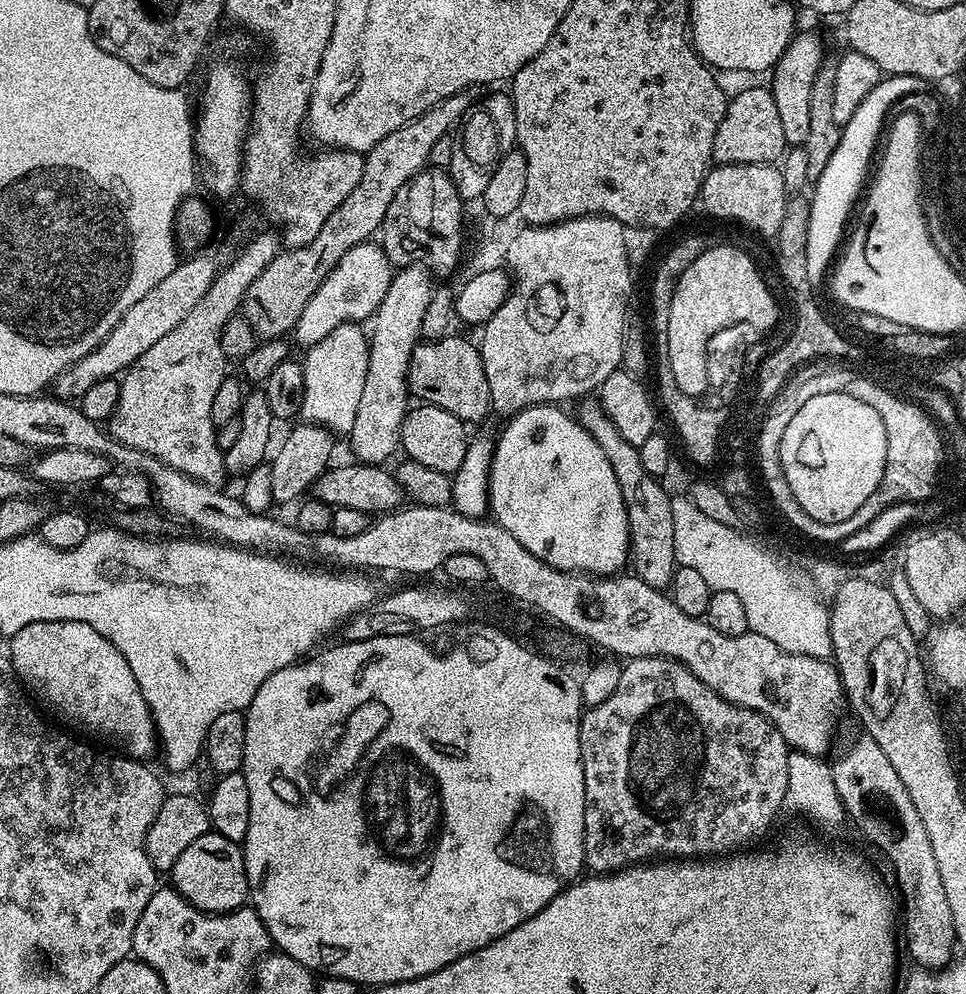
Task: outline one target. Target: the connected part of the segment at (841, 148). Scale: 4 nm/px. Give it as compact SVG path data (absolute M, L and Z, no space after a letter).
M916 75L883 77L878 86L874 86L874 89L870 90L869 94L866 94L865 101L858 106L857 110L854 110L854 115L849 122L841 127L838 147L830 156L826 168L814 182L812 188L814 192L808 210L806 237L804 237L802 242L806 246L806 274L809 285L817 286L816 284L820 283L823 278L825 281L829 268L835 261L837 252L844 240L844 237L842 238L844 226L855 202L857 205L859 201L863 186L870 172L872 164L870 160L875 148L877 151L879 147L893 104L910 93L932 92L933 88L933 81Z

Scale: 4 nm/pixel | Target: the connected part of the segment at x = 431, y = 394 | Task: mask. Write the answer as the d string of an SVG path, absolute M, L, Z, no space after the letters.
M444 336L429 344L417 343L408 363L408 391L417 401L450 410L459 420L471 422L489 415L492 407L486 370L482 370L480 349L460 336Z

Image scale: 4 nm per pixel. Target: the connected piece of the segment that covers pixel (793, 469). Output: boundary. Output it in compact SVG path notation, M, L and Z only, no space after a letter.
M848 391L819 394L794 414L782 436L780 452L786 482L790 482L790 489L794 490L794 498L798 498L799 505L810 517L822 523L838 523L850 518L850 514L854 514L854 510L858 510L858 506L878 490L878 482L882 482L886 466L886 426L882 426L882 418L878 418L878 410L874 410L874 406L866 406L866 402L858 402L858 398L850 398Z

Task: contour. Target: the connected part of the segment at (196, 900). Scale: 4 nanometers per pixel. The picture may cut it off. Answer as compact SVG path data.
M208 831L197 838L174 862L170 873L171 887L177 894L186 898L200 912L219 914L234 912L249 903L248 875L244 861L244 849L230 838L222 838L222 834Z

